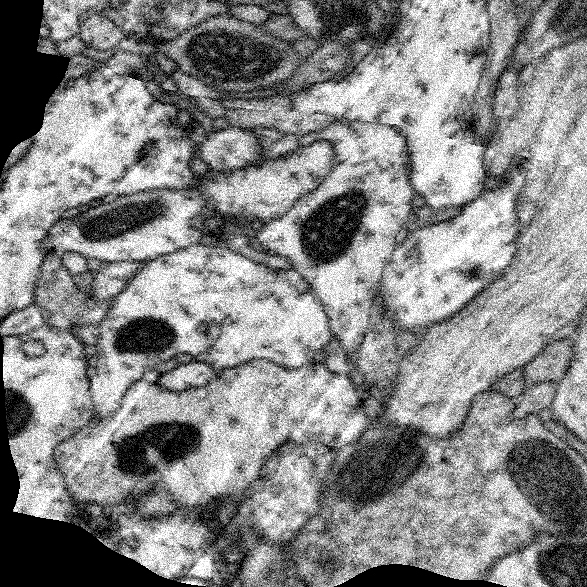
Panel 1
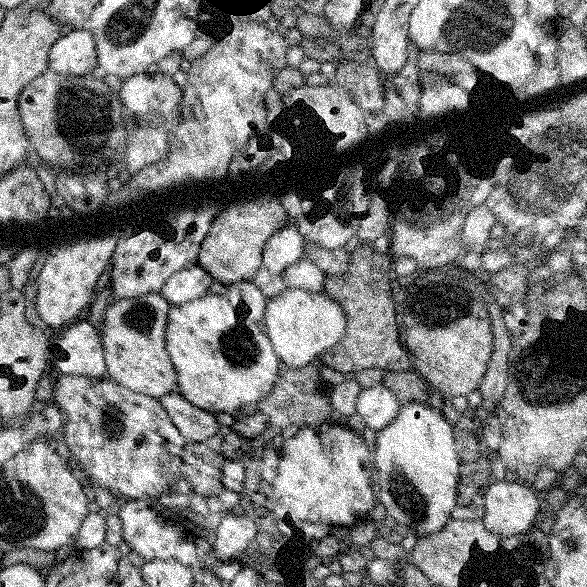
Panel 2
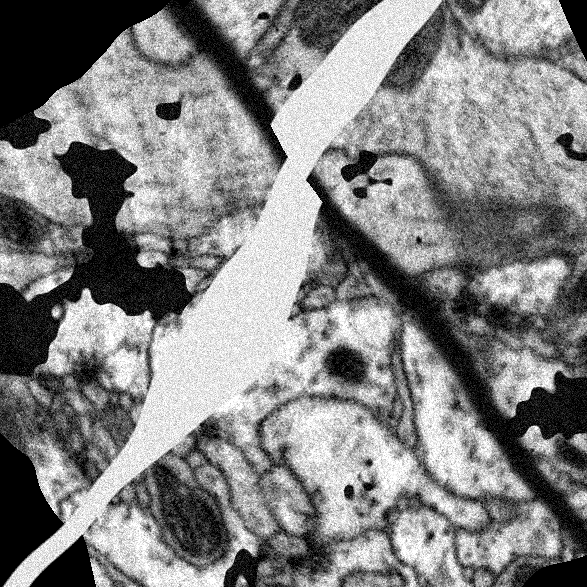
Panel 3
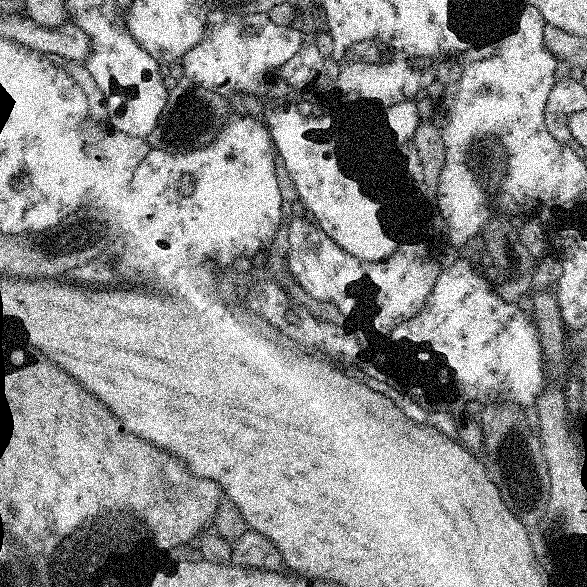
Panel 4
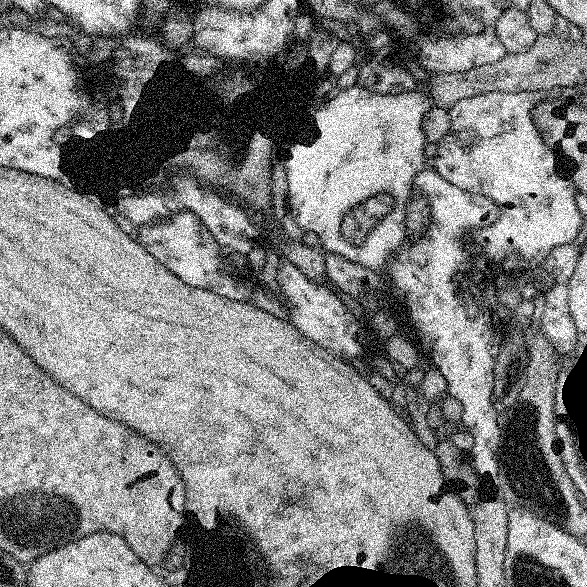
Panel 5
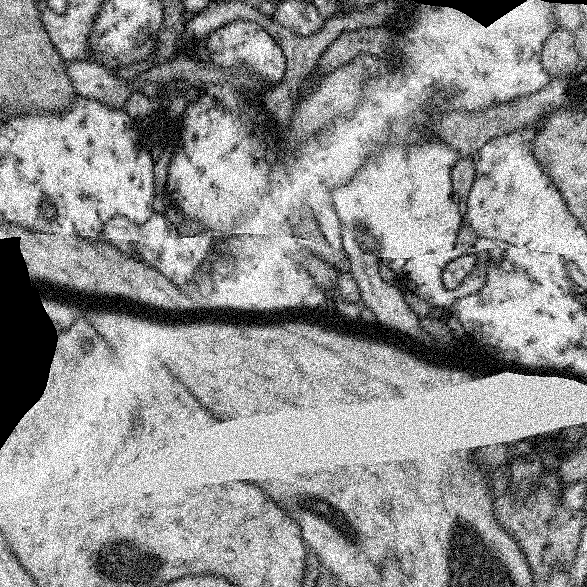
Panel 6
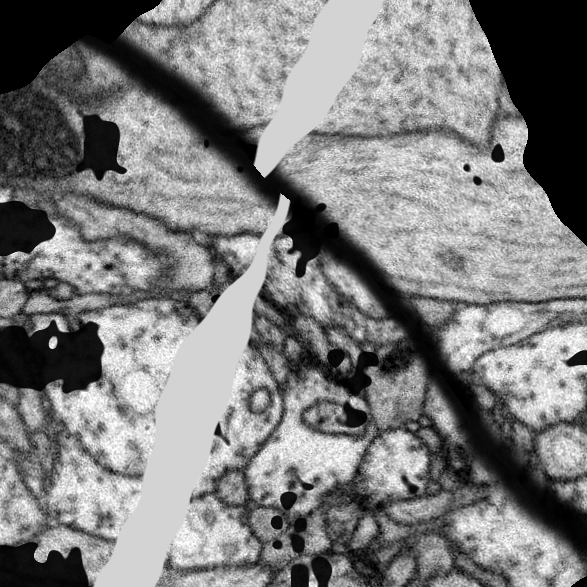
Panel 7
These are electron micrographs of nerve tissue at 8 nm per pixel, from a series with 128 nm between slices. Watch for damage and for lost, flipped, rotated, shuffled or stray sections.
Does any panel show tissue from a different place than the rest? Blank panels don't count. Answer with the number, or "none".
2

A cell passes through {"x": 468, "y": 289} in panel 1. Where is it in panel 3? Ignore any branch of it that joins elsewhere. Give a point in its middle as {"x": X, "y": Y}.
{"x": 241, "y": 235}

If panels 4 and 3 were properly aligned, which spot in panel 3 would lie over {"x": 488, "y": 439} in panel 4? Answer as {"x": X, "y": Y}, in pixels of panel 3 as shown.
{"x": 68, "y": 244}

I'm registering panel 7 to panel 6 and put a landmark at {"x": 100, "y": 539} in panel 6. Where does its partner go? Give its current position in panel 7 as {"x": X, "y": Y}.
{"x": 283, "y": 11}

